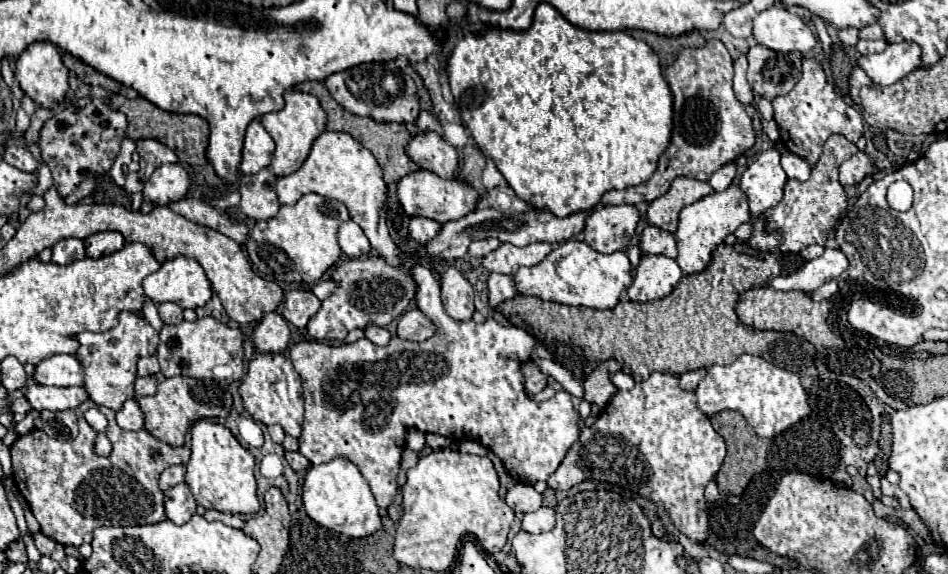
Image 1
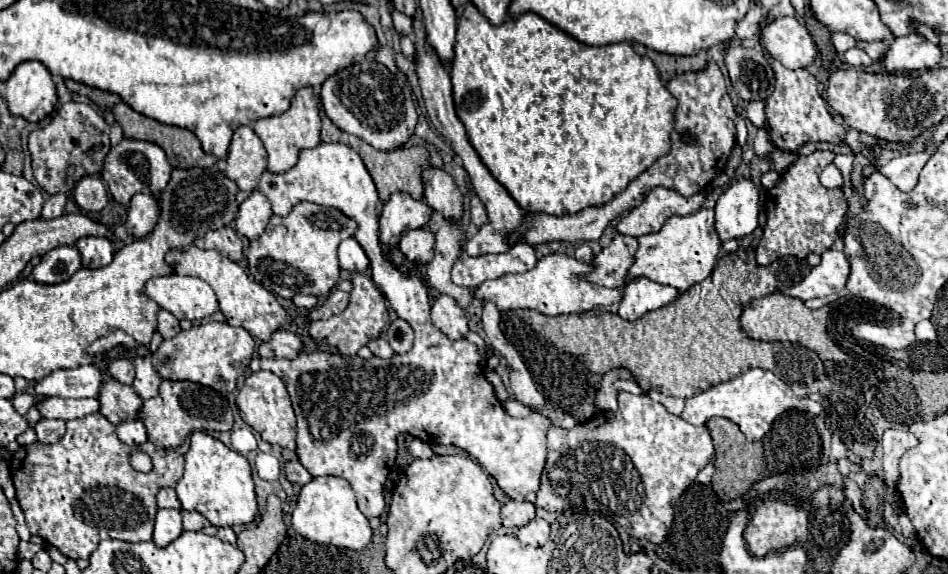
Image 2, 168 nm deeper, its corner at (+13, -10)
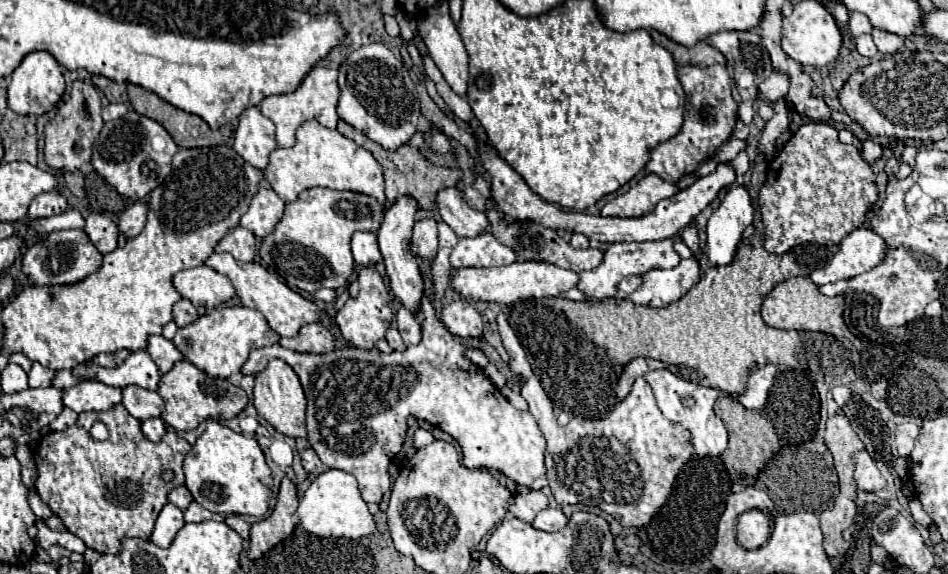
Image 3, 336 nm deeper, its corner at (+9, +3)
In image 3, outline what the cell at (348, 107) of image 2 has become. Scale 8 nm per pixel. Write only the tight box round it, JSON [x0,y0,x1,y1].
[338,43,420,151]

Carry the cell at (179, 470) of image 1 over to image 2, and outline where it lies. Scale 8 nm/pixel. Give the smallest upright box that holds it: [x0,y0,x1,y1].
[156,486,180,510]

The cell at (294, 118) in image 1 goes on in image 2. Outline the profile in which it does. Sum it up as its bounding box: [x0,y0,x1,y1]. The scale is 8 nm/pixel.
[252,88,320,174]

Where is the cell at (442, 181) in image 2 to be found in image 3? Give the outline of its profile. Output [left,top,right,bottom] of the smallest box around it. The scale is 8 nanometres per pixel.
[438,189,488,237]

